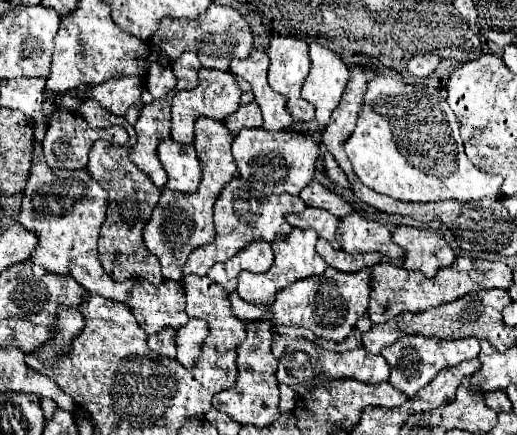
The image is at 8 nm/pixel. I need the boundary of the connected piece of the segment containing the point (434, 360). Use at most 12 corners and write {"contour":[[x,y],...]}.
{"contour":[[406,335],[382,349],[390,385],[414,397],[440,371],[474,359],[478,339]]}

